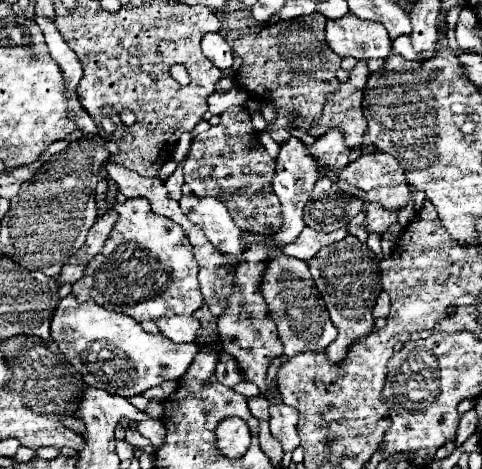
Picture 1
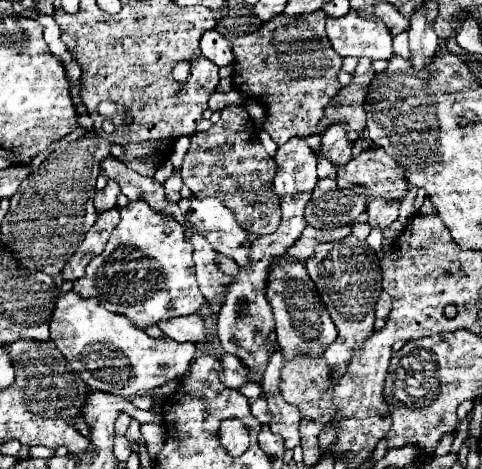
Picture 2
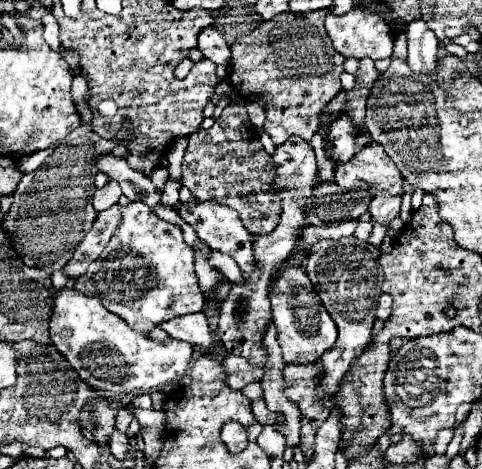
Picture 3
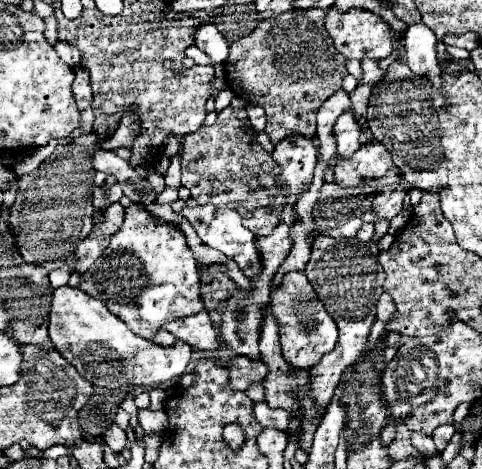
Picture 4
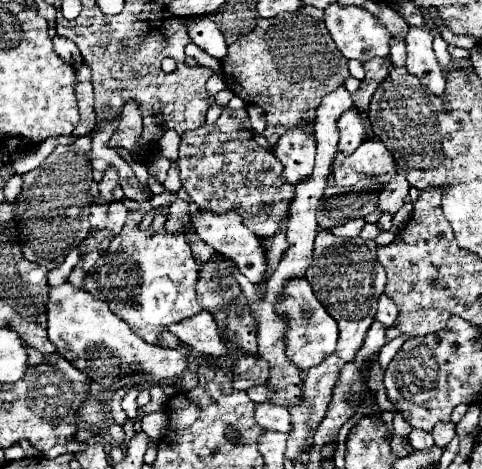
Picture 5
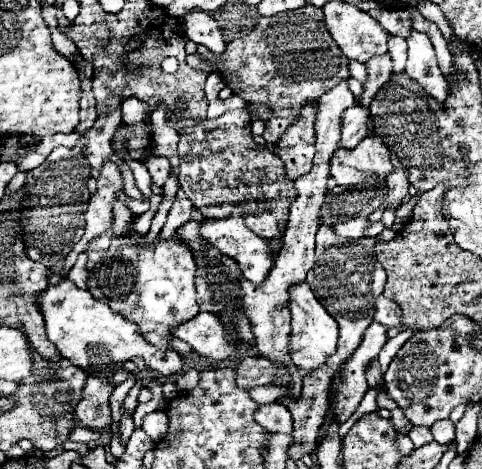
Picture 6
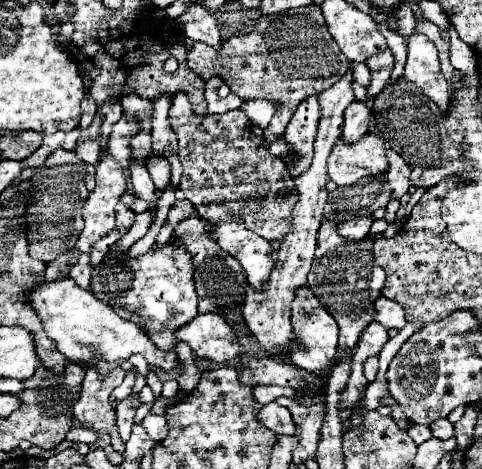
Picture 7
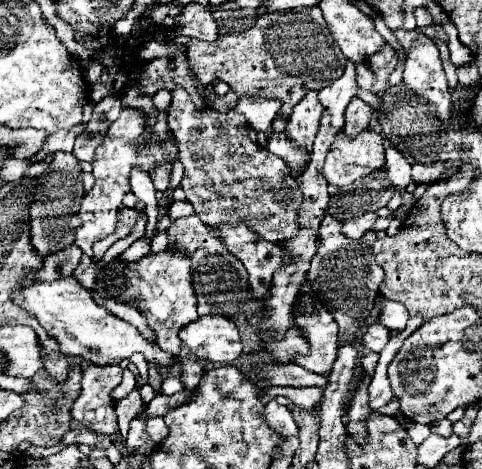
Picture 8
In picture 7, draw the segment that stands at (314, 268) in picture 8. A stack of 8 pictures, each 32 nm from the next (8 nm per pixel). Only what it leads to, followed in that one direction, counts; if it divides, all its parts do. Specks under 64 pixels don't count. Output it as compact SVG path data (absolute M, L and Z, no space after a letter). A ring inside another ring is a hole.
M322 222L318 230L316 256L308 272L308 286L340 326L338 356L334 356L334 362L340 358L342 350L354 348L358 344L362 330L374 320L374 302L380 296L386 280L386 274L382 266L376 264L374 256L372 262L362 262L362 258L370 258L370 246L360 246L360 240L346 240L344 236L340 236L336 222Z

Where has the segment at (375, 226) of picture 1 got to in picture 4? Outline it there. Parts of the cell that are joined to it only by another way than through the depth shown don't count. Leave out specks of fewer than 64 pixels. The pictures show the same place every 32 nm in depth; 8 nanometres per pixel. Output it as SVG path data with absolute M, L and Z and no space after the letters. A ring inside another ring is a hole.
M400 176L400 184L396 184L396 190L388 190L388 192L380 192L376 198L374 198L374 214L376 218L394 218L400 210L402 210L402 200L404 196L408 194L408 188L406 188L406 182L402 180Z

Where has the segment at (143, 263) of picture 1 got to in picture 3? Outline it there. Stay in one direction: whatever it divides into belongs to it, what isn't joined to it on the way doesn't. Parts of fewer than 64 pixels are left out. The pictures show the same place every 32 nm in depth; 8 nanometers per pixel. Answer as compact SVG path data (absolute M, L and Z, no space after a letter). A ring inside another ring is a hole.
M130 202L122 208L120 228L86 274L76 280L76 290L100 298L106 310L124 318L140 334L148 334L164 320L204 308L204 294L194 272L194 250L184 242L176 224L160 220L144 202Z

